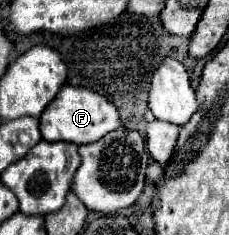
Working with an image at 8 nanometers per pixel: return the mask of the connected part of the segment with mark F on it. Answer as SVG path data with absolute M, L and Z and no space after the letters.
M63 86L61 94L57 94L57 98L53 98L53 102L49 102L49 106L43 110L43 114L39 116L41 122L41 136L47 142L73 142L73 144L91 144L97 142L99 138L103 138L105 134L117 130L121 126L119 120L119 112L117 108L101 94L91 92L87 88L77 88L77 86Z

